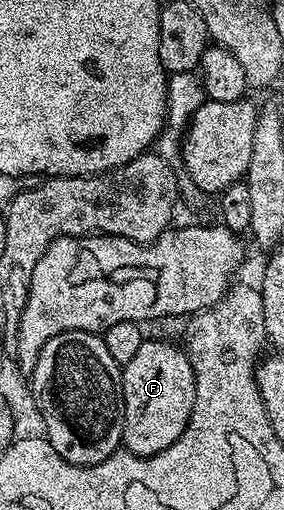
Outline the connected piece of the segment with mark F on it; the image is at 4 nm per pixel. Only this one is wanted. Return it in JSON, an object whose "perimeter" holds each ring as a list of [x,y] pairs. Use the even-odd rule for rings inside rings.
{"perimeter":[[[144,339],[141,350],[123,369],[123,443],[122,447],[134,456],[156,456],[181,438],[195,401],[195,374],[186,351],[167,340]]]}

